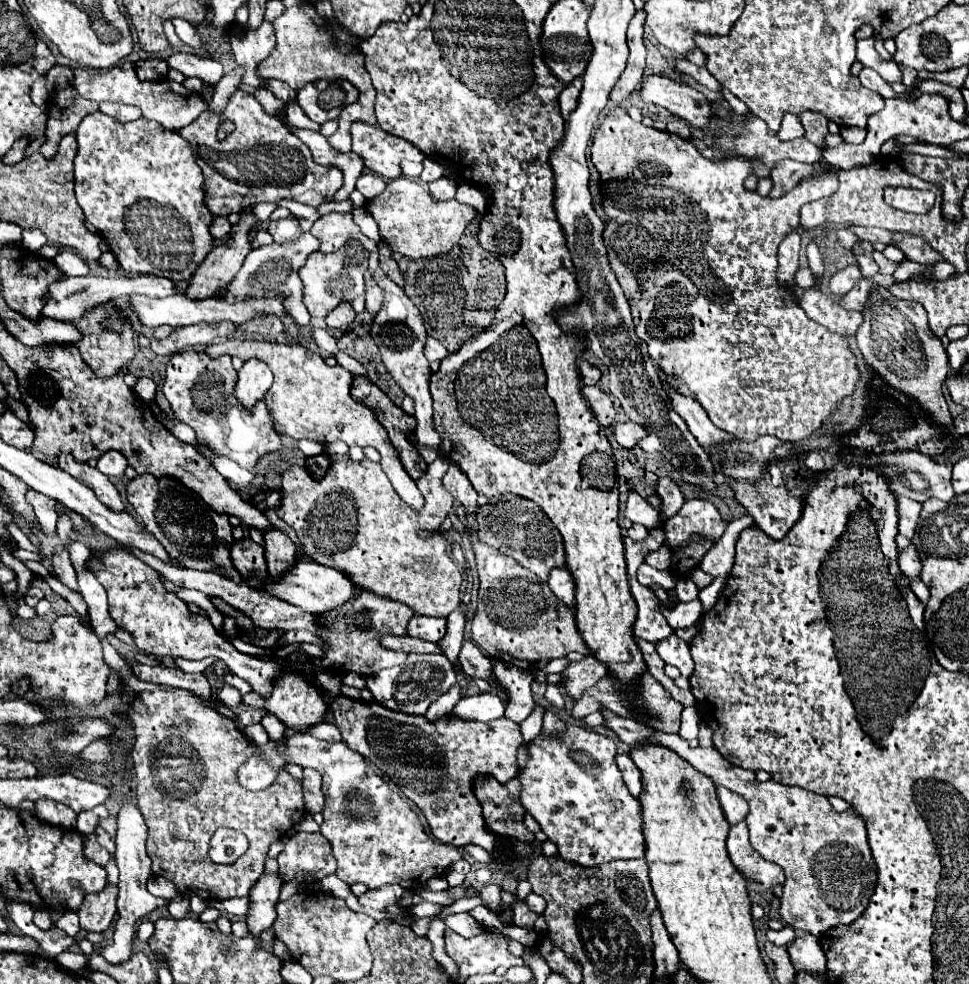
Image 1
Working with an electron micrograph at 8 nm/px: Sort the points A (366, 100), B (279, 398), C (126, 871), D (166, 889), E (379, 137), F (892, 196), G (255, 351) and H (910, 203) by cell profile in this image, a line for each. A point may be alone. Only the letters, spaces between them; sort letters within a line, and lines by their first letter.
A
B G
C
D
E
F H

